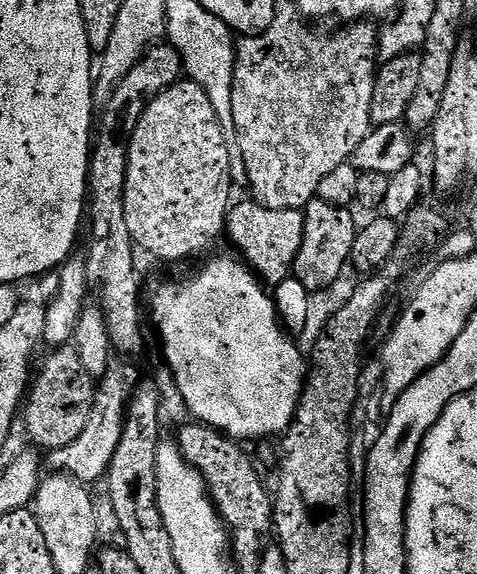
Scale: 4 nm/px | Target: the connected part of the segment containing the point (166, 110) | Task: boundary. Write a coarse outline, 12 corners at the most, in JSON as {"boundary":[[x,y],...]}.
{"boundary":[[180,80],[133,132],[126,223],[179,262],[224,233],[229,135]]}

